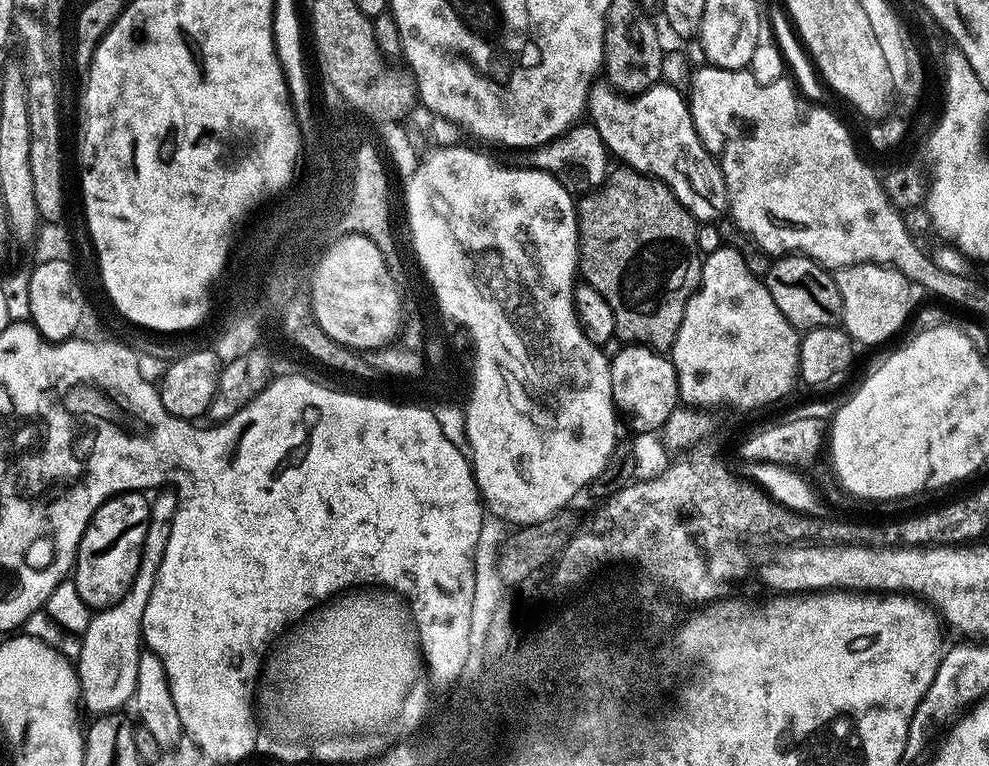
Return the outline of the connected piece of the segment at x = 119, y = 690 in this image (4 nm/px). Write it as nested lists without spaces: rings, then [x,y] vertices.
[[[175,495],[151,497],[150,518],[146,526],[146,538],[142,542],[138,574],[130,590],[116,604],[99,609],[91,617],[89,626],[80,640],[80,659],[75,661],[76,677],[80,680],[80,698],[83,707],[97,717],[116,714],[124,703],[131,701],[135,694],[135,680],[138,676],[138,662],[142,651],[142,614],[146,602],[150,602],[150,590],[154,590],[154,578],[158,578],[158,566],[166,558],[166,542],[170,542],[172,519],[176,513]]]

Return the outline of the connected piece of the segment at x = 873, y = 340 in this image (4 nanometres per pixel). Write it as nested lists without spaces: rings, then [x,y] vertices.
[[[855,264],[835,273],[842,294],[842,327],[857,345],[884,344],[913,315],[914,286],[896,268],[886,264]]]

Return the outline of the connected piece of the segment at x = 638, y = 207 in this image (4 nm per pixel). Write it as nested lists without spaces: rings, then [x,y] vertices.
[[[627,166],[613,167],[609,171],[608,179],[604,181],[603,186],[594,192],[579,197],[576,206],[576,221],[580,227],[579,275],[582,277],[583,283],[588,284],[594,290],[598,290],[598,294],[602,294],[602,298],[606,298],[610,310],[614,310],[616,336],[620,337],[625,345],[643,344],[645,348],[650,348],[654,352],[667,353],[678,334],[678,326],[682,326],[682,314],[686,310],[686,302],[700,286],[702,253],[696,244],[698,221],[684,209],[682,202],[678,202],[678,198],[674,198],[672,191],[661,180],[656,180],[653,176],[646,176],[642,172],[636,172]]]

